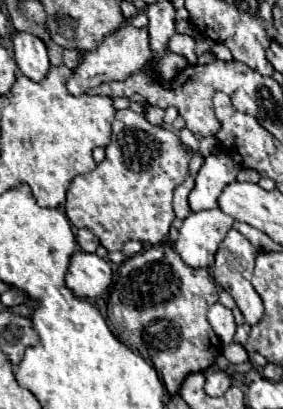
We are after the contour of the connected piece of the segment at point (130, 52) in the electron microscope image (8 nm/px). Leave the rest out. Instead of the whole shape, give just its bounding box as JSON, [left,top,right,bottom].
[66,23,152,97]

